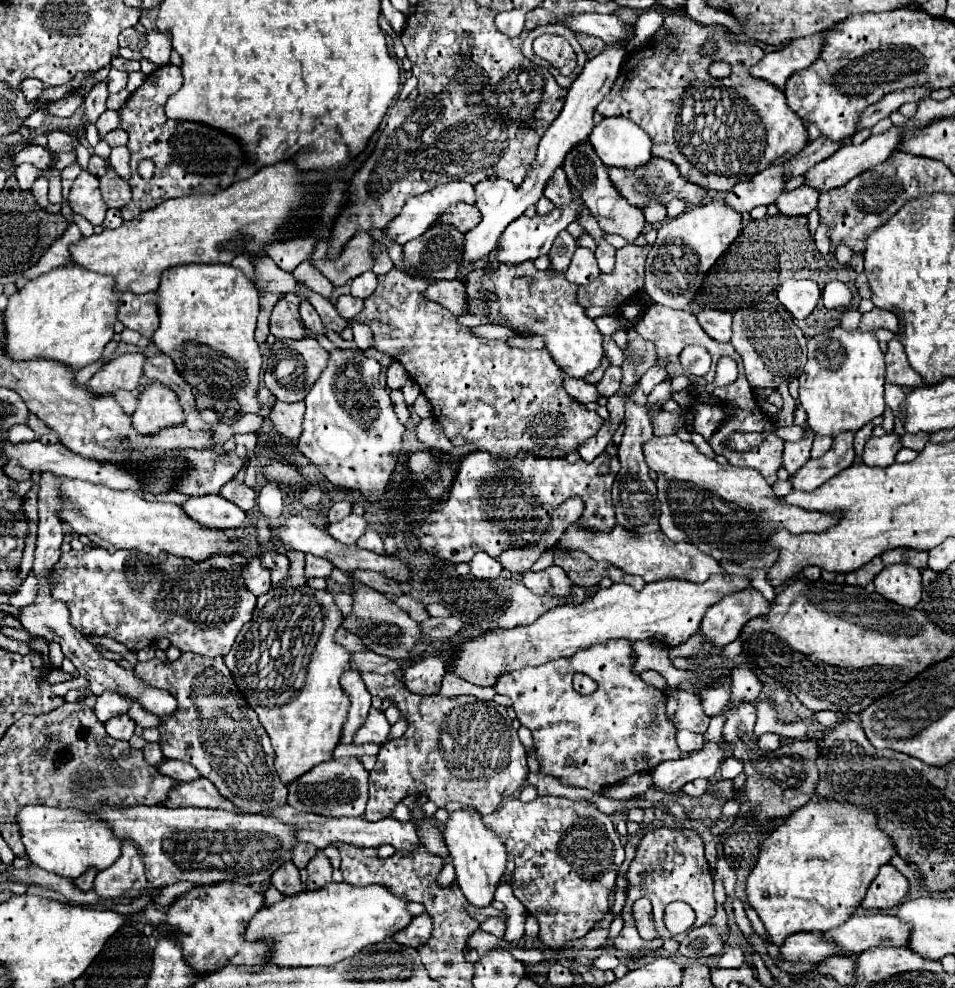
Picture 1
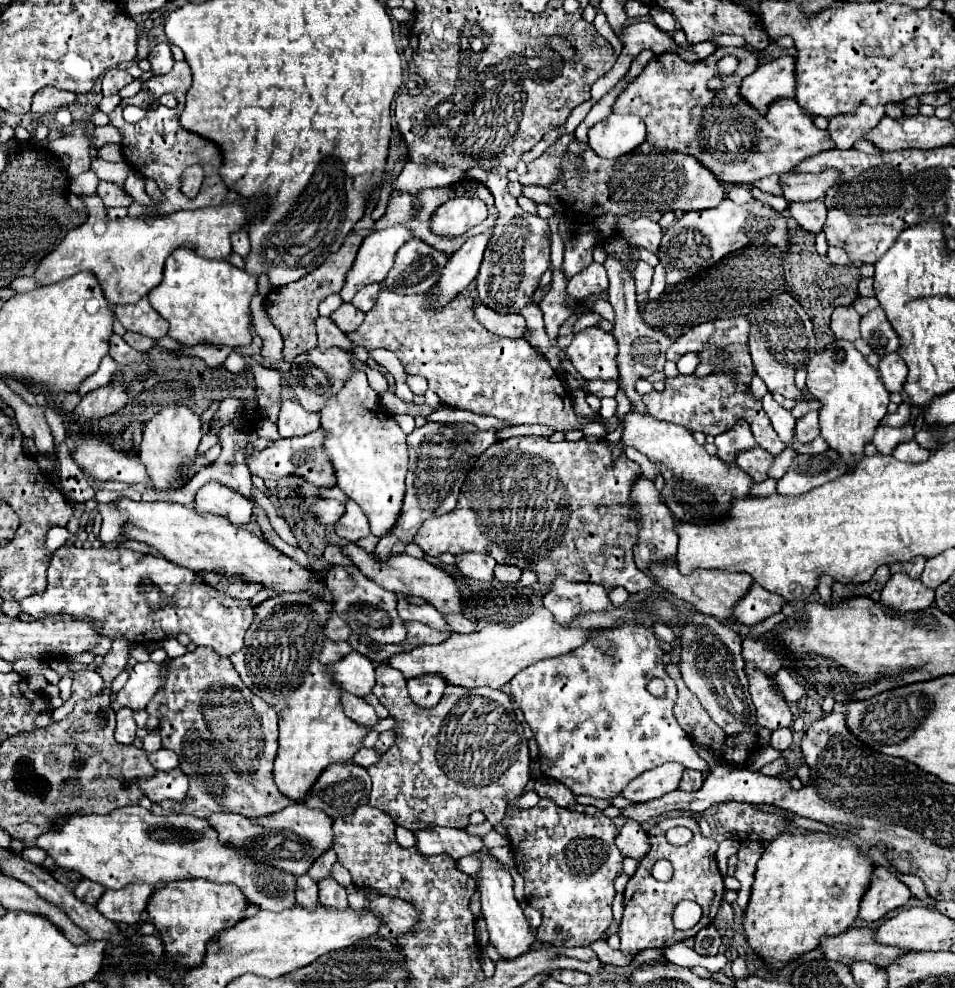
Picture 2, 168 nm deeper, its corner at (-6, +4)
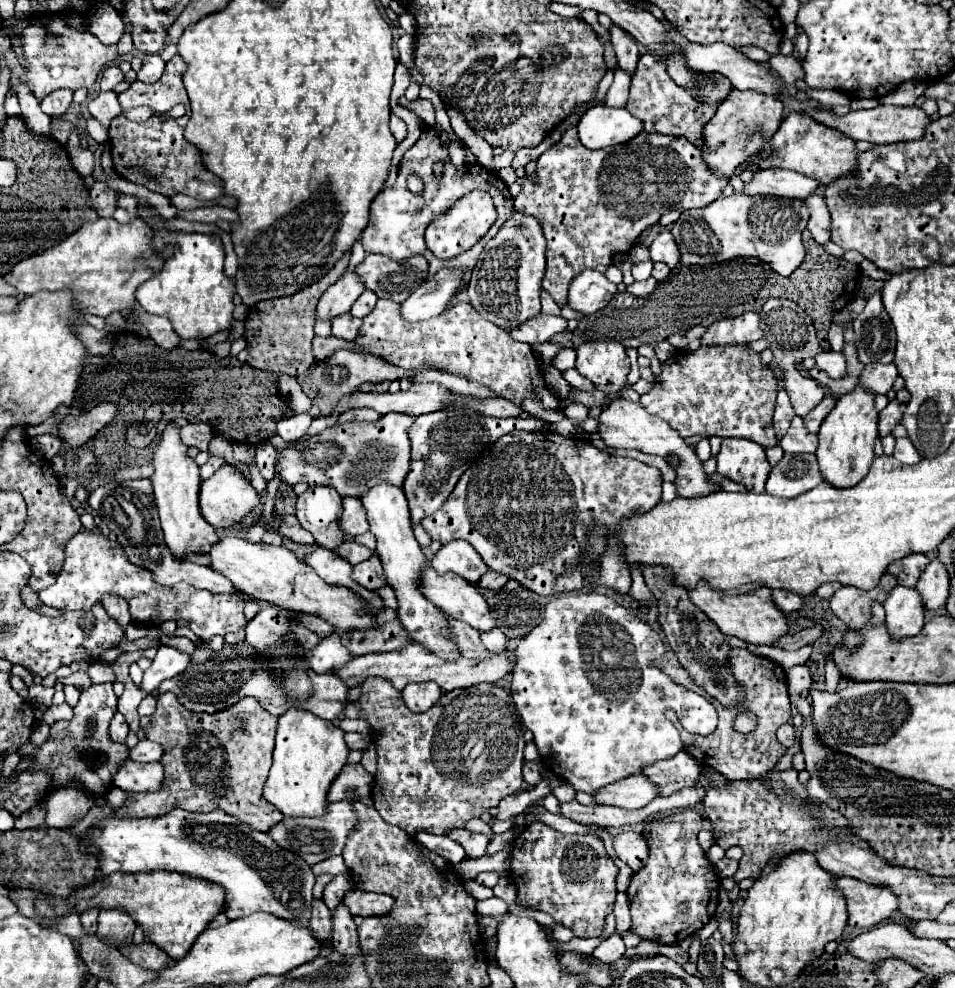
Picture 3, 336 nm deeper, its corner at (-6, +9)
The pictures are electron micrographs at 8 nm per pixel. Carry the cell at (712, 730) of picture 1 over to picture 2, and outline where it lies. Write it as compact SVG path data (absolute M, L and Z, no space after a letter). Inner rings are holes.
M744 639L742 643L742 655L744 655L744 661L752 661L756 663L758 669L762 669L766 675L774 677L778 673L778 669L782 667L782 657L778 657L770 647L768 643L760 641L760 639Z

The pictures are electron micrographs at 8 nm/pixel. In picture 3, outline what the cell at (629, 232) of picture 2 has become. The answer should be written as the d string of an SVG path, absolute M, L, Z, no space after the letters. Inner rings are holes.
M664 228L664 230L652 240L650 256L652 256L654 262L664 262L664 264L668 264L670 268L674 268L674 266L680 262L680 252L676 250L676 242L674 242L670 230Z

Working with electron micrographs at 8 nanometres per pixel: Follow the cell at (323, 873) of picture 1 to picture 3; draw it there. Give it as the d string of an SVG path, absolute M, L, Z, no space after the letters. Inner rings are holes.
M340 902L332 912L332 946L344 956L354 956L354 952L360 952L356 924L344 902Z

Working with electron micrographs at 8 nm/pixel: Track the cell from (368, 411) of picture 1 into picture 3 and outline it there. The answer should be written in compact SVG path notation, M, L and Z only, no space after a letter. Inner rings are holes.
M384 480L384 482L368 488L360 496L360 502L366 508L370 532L378 540L376 552L380 554L380 560L384 562L384 572L386 572L388 586L392 586L396 590L398 618L400 618L402 626L412 634L412 638L416 642L428 646L430 650L434 650L442 658L448 658L448 660L458 658L460 656L458 648L448 640L444 612L440 612L432 602L428 602L418 590L418 578L420 578L420 570L426 566L426 556L422 554L420 546L418 546L418 542L412 534L408 502L404 498L404 490L400 486L394 486L394 484Z

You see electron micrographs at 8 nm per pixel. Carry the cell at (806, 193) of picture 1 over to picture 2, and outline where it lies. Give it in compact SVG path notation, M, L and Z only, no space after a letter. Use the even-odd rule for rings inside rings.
M810 201L810 203L790 203L788 205L790 217L798 221L798 225L810 233L820 233L826 219L826 205L824 201Z

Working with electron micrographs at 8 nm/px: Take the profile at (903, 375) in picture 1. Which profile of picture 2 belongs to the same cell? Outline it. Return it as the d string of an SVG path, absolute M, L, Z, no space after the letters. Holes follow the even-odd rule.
M898 353L884 355L882 363L878 363L878 371L880 371L882 383L884 383L884 387L886 387L888 393L902 391L902 387L906 383L908 367L906 367L906 363L902 361L902 357Z

